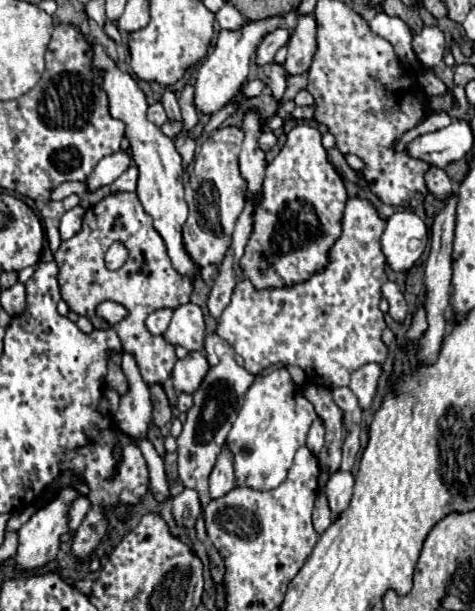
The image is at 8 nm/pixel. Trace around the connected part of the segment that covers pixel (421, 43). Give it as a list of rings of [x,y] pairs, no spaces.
[[[423,27],[423,31],[413,37],[413,51],[427,69],[441,63],[445,53],[445,37],[439,27]]]

